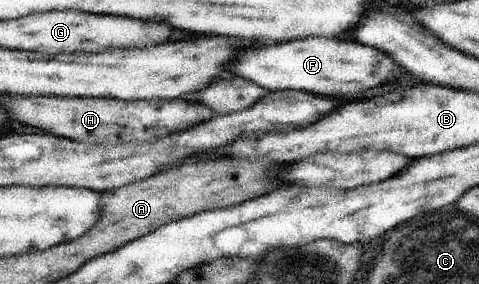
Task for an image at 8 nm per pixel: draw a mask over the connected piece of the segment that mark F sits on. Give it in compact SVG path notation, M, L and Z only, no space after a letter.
M309 37L289 41L285 45L245 51L241 59L237 59L231 67L235 75L251 79L271 91L299 89L333 99L349 99L355 95L363 95L365 91L377 89L383 83L395 83L399 77L405 75L405 69L395 65L391 57L379 53L379 49L371 49L357 41L345 41L335 37Z

